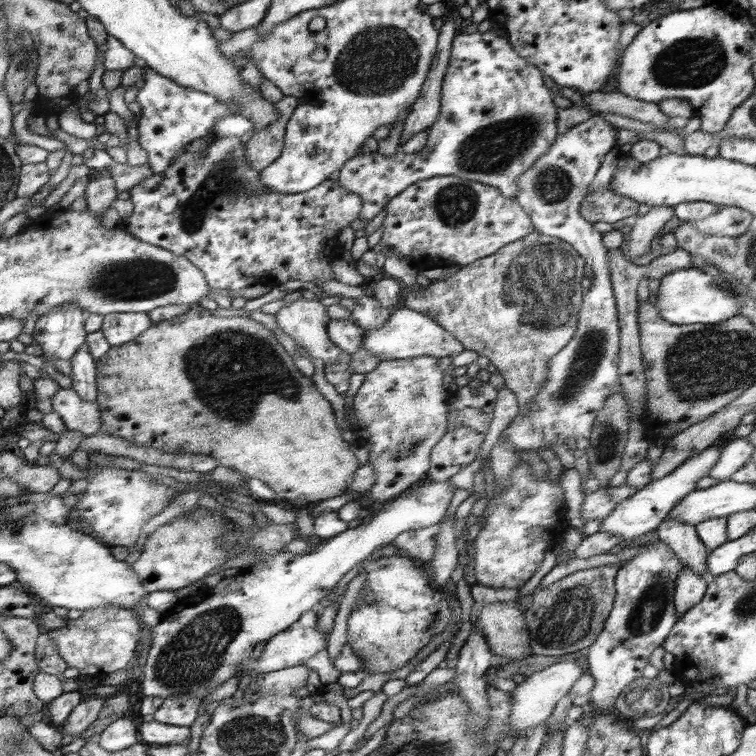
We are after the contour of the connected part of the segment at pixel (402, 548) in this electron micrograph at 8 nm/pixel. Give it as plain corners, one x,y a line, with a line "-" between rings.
438,524
433,527
408,530
408,532
398,534
393,545
398,548
398,555
411,557
412,560
416,560
416,564
420,564
420,567
428,567
436,552
436,534
438,532
440,532

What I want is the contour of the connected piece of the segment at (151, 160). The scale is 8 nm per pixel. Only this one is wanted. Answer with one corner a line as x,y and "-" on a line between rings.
146,67
146,72
134,85
138,89
135,102
141,107
137,122
138,145
147,153
148,166
155,174
167,171
172,165
174,152
186,148
198,138
214,137
213,129
218,121
241,112
237,102
221,102
211,94
183,88
180,83
150,67

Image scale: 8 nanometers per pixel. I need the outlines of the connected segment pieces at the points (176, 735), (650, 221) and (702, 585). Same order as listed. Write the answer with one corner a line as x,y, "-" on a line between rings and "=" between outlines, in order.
156,720
143,722
138,729
139,740
147,745
178,745
191,739
190,727
170,726
=
666,205
650,207
650,210
634,222
631,232
627,235
627,240
623,242
621,248
624,256
642,256
653,250
655,241
663,233
663,229
669,226
671,220
675,220
675,212
672,207
=
689,567
682,568
675,579
675,612
682,617
704,599
707,585
704,577
697,576

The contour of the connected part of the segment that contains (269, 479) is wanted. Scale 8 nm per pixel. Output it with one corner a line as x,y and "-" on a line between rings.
192,305
192,308
176,318
153,323
148,330
136,336
134,340
120,346
112,346
106,352
103,360
98,360
96,402
100,406
102,428
101,432
120,436
128,442
148,448
156,448
168,454
180,454
190,452
190,454
205,454
215,458
220,466
230,467
242,473
246,477
258,478
268,484
276,493
277,502
285,505
302,505
308,502
320,502
331,499
348,492
348,487
355,478
356,471
359,470
357,458
350,452
346,440
342,440
342,432
336,424
336,416
332,412
332,406
324,395
318,391
311,378
298,372
298,368
292,362
292,356
280,346
276,336
272,331
260,322
246,317
234,316
234,318
214,318
210,310
200,306

